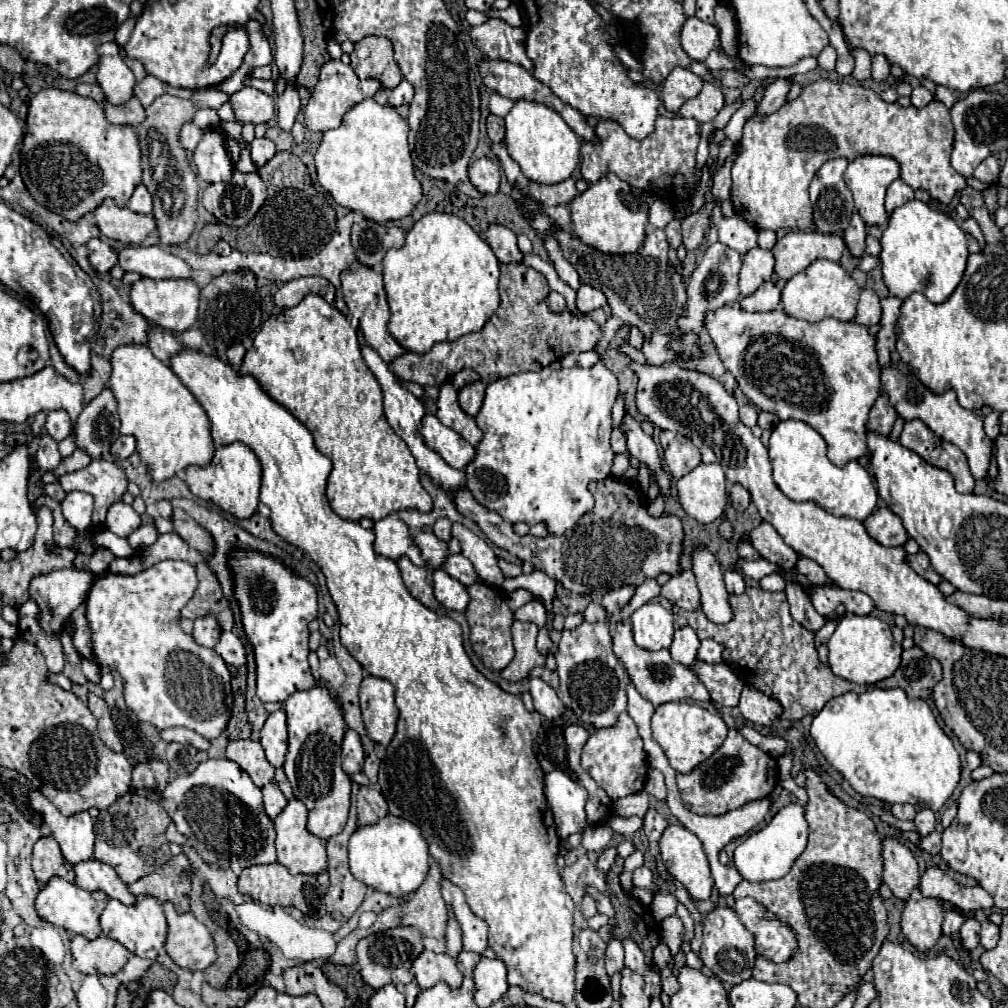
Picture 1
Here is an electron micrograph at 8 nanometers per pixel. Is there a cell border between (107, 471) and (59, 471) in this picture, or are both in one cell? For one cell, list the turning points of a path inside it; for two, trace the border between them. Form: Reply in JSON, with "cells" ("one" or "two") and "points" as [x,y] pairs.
{"cells":"two","points":[[59,480],[66,474],[86,468],[93,459]]}

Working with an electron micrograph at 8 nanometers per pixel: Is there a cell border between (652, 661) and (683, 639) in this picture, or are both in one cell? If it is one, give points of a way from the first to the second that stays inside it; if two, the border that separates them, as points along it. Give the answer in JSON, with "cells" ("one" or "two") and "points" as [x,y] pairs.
{"cells":"two","points":[[669,649],[672,658],[676,662],[684,664],[684,666],[687,667],[691,667]]}

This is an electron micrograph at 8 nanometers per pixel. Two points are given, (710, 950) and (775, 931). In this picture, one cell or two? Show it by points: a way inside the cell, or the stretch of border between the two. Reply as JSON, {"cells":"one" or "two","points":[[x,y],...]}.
{"cells":"two","points":[[733,908],[742,924],[755,936],[757,955]]}

